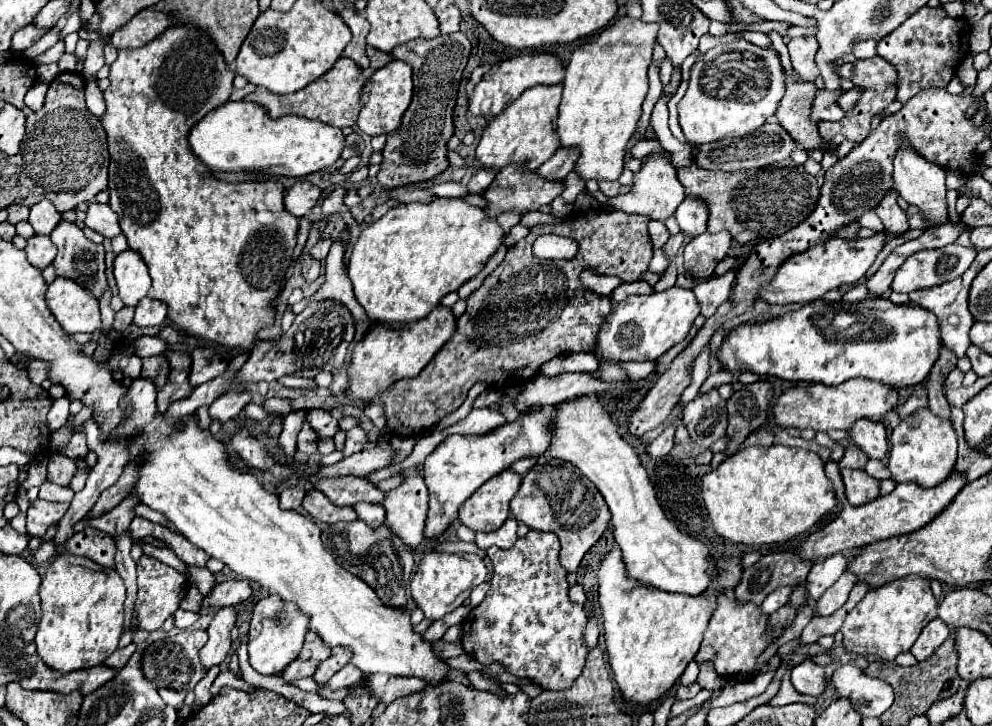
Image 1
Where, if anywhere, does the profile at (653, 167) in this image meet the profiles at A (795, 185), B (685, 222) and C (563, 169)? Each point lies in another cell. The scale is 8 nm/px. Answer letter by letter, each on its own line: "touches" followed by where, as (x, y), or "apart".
A: touches (681, 183)
B: touches (679, 204)
C: apart

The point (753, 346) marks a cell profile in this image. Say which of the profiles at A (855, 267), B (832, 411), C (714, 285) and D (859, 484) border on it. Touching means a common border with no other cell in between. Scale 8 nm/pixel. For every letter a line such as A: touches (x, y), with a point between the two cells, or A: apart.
A: touches (813, 301)
B: touches (851, 378)
C: apart
D: apart

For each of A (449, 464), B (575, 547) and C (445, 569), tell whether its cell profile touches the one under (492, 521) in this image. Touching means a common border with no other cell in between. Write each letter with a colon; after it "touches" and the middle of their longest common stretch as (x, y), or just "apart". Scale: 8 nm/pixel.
A: touches (478, 488)
B: touches (514, 496)
C: apart

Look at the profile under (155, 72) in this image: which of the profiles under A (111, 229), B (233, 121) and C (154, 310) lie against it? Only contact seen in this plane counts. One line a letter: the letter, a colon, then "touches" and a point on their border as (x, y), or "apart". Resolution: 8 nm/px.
A: touches (117, 216)
B: touches (191, 129)
C: touches (161, 302)

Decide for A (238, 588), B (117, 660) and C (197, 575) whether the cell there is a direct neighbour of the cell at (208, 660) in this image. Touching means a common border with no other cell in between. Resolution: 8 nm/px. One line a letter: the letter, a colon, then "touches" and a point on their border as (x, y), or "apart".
A: touches (224, 606)
B: apart
C: apart

